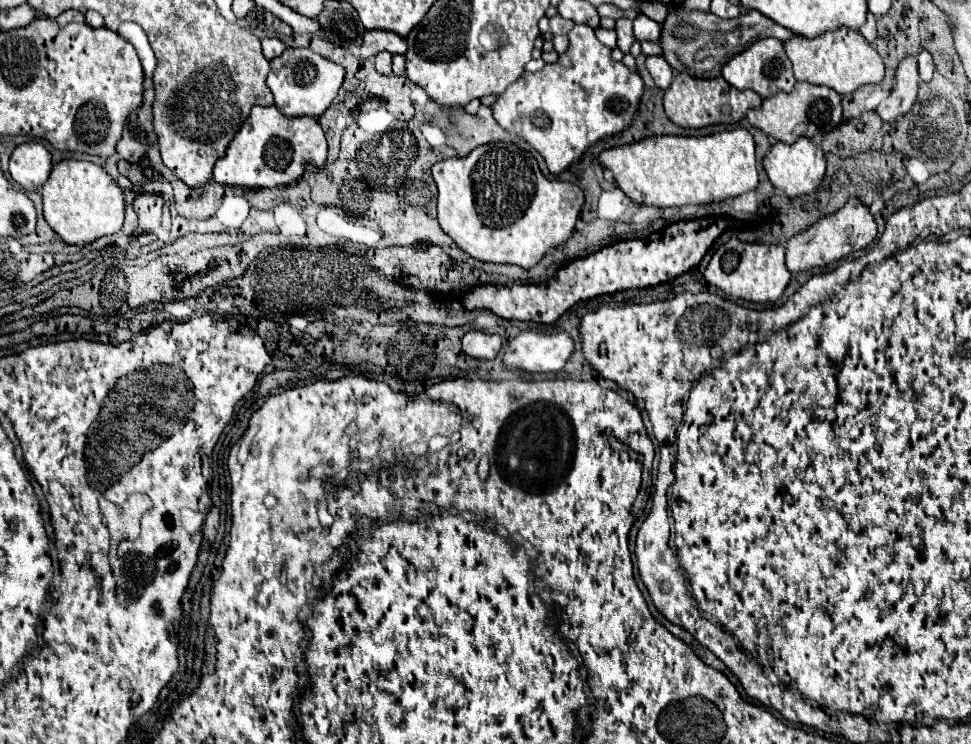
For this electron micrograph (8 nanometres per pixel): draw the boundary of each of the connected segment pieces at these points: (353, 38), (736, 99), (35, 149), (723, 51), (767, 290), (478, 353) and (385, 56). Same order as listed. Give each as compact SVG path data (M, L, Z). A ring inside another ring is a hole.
M326 1L316 21L320 25L320 35L332 45L362 45L362 35L366 29L352 5L344 1Z
M676 73L670 89L664 93L664 109L668 119L672 119L680 127L708 127L708 125L730 125L738 123L746 117L748 109L758 109L762 105L762 97L750 89L734 89L724 81L724 77L716 79L698 79L688 73Z
M22 143L10 157L10 175L24 191L38 191L52 169L50 151L42 143Z
M678 7L676 15L668 15L664 21L664 29L662 29L662 39L660 45L664 49L664 57L670 61L672 67L680 67L678 63L682 61L688 69L696 71L696 73L706 73L712 71L716 65L724 65L728 61L728 53L742 53L744 49L748 49L750 45L754 45L760 39L766 37L774 37L780 41L788 41L792 37L796 37L796 33L784 29L782 25L776 25L772 19L764 17L762 13L756 11L742 11L740 17L734 19L720 19L712 13L686 13L684 7Z
M732 237L730 241L722 243L714 251L704 271L704 279L710 285L718 287L728 297L754 301L754 303L776 303L788 287L790 271L784 265L784 247L782 245L742 243L736 237Z
M468 331L462 339L462 351L476 359L494 359L500 347L502 339L498 335L488 335L482 331Z
M378 53L376 55L376 71L380 75L392 75L392 55L390 53Z

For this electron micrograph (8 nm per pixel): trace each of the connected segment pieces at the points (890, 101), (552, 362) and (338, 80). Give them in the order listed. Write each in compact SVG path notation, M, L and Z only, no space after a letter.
M906 57L898 71L896 71L896 85L888 99L884 99L876 113L882 117L884 123L894 123L896 119L904 117L908 109L912 109L918 95L918 65L916 59Z
M524 331L510 341L504 351L504 367L522 373L556 373L562 371L574 351L574 343L566 333L534 333Z
M284 49L284 53L270 61L270 73L268 73L268 87L274 95L274 105L278 111L286 117L320 117L338 95L338 89L344 81L344 67L338 63L332 63L318 53L310 49Z

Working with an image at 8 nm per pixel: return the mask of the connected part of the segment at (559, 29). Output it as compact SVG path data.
M560 15L550 17L550 33L554 33L554 35L566 35L572 27L574 27L574 23L560 17Z

